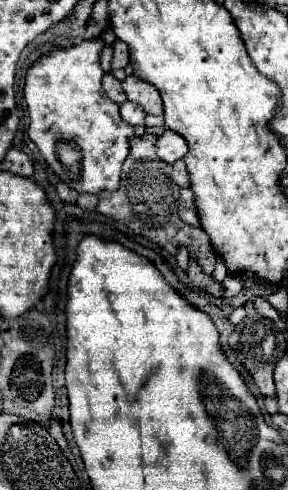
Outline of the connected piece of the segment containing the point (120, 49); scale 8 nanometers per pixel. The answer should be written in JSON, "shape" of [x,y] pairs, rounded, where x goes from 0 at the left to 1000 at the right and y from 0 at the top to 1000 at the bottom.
{"shape":[[[406,82],[392,98],[399,98],[399,106],[392,106],[392,127],[385,127],[385,135],[392,135],[392,139],[434,139],[434,135],[448,131],[441,90],[420,86],[420,82]]]}

